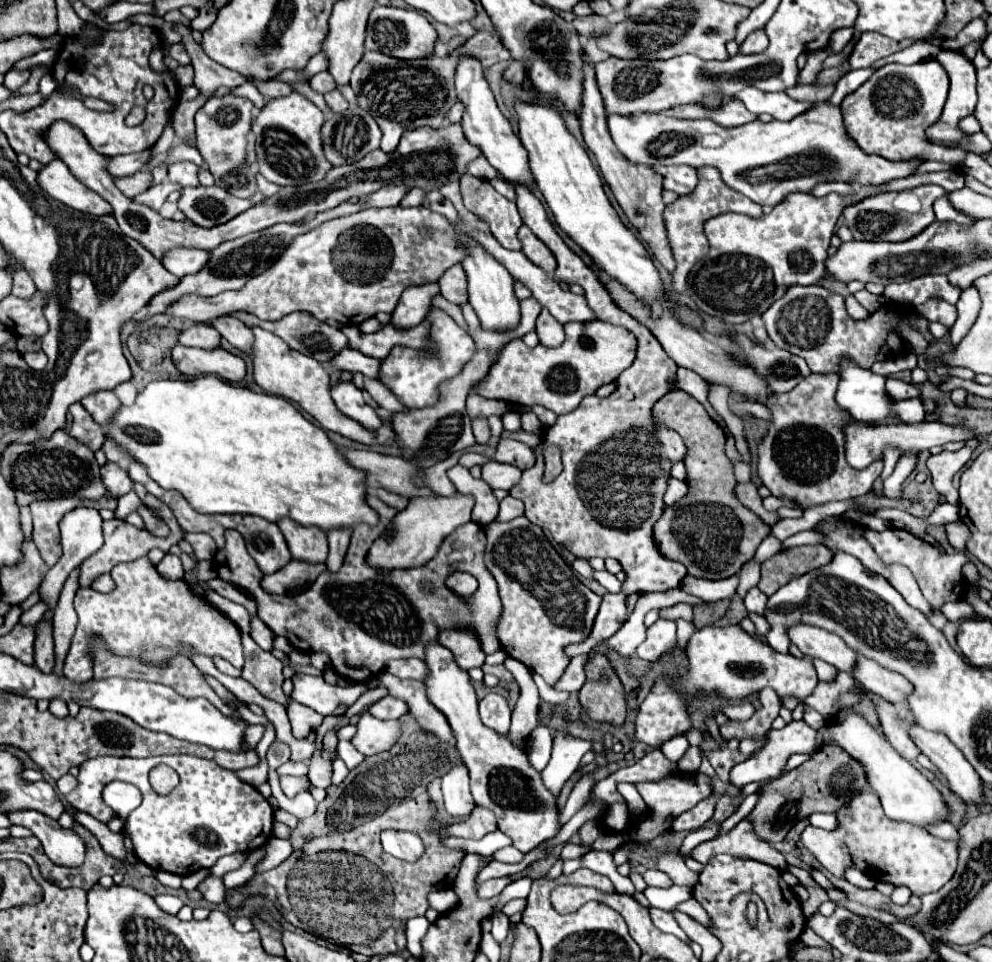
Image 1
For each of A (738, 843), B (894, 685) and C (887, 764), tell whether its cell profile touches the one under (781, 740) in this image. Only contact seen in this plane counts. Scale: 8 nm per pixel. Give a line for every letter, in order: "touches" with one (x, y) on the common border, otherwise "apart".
A: apart
B: apart
C: touches (814, 740)

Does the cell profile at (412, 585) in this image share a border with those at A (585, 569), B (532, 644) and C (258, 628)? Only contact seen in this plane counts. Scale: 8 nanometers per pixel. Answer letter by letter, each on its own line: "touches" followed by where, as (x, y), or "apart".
A: apart
B: touches (496, 586)
C: touches (265, 624)

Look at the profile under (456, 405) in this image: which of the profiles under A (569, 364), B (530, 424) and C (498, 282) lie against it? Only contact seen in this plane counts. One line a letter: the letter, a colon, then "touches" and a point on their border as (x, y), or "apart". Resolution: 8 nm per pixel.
A: touches (497, 352)
B: apart
C: touches (493, 330)

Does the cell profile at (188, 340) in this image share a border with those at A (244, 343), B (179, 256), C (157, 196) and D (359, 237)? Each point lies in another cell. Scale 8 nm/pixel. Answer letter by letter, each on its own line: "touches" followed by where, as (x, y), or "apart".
A: touches (217, 329)
B: apart
C: apart
D: touches (204, 321)

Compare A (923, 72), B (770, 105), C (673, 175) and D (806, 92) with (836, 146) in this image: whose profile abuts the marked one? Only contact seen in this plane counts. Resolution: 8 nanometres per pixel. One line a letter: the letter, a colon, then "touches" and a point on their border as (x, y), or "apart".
A: touches (869, 152)
B: touches (793, 116)
C: touches (675, 164)
D: touches (820, 101)

